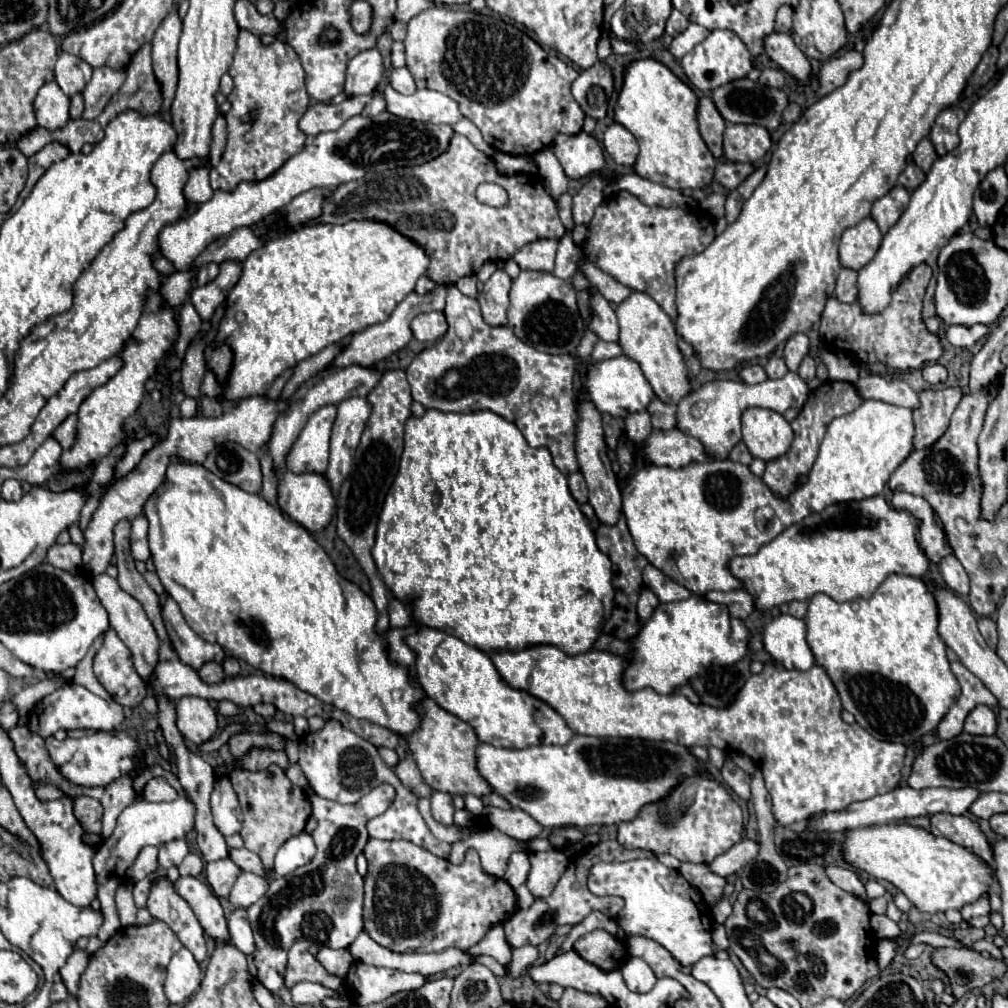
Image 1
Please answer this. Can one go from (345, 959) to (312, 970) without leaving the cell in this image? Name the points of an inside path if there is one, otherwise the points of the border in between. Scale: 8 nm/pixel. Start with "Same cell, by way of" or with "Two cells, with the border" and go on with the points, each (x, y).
Two cells, with the border (319, 947), (318, 950), (315, 950), (317, 962), (329, 974), (343, 979)

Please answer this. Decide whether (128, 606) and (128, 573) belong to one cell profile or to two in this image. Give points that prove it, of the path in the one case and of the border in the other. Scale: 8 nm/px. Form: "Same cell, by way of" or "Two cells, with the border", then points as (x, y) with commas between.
Two cells, with the border (116, 577), (121, 588), (141, 603), (149, 620), (153, 623), (161, 642)

